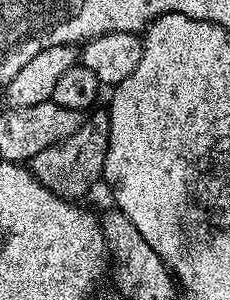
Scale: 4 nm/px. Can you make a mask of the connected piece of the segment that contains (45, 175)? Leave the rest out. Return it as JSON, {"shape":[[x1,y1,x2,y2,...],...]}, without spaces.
{"shape":[[95,110,84,119,83,125,77,130,77,134,69,134,61,142,53,146,45,146,41,154,34,156,29,161,32,174,53,194,61,198,75,202,83,196,95,183,100,183,103,167,105,166,105,154,109,150,109,118,110,111]]}

